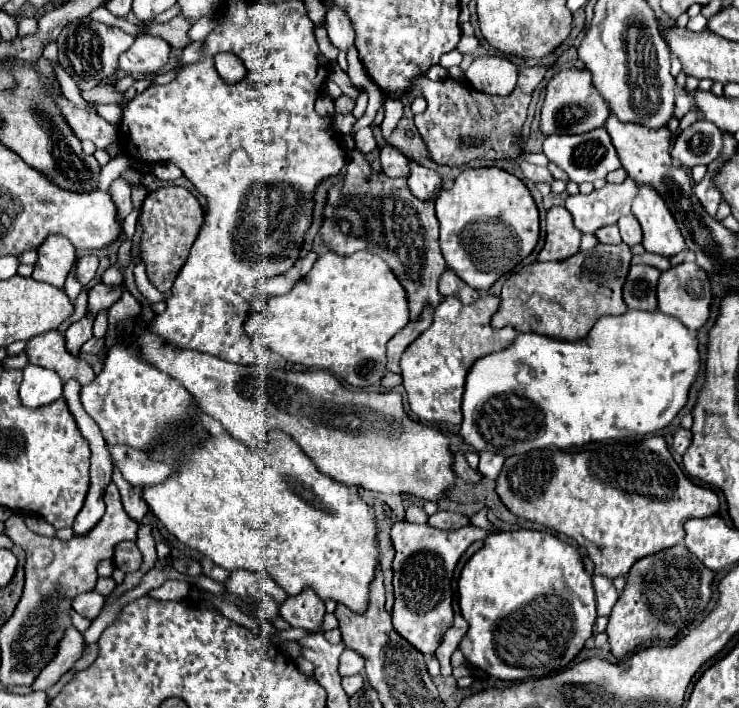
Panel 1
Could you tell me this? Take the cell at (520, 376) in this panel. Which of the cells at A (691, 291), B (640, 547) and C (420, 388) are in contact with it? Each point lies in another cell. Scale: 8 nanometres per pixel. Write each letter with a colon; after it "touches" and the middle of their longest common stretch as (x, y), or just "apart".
A: touches (677, 320)
B: touches (537, 449)
C: touches (469, 369)

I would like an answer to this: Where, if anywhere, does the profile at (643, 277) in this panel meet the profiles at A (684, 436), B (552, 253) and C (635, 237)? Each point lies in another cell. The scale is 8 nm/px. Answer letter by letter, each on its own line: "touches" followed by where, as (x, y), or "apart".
A: apart
B: apart
C: apart

